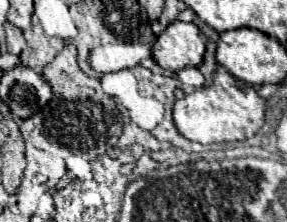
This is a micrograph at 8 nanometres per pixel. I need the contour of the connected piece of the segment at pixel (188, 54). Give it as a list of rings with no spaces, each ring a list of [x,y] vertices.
[[[173,21],[155,41],[153,57],[167,71],[201,67],[207,49],[207,37],[193,23]]]

